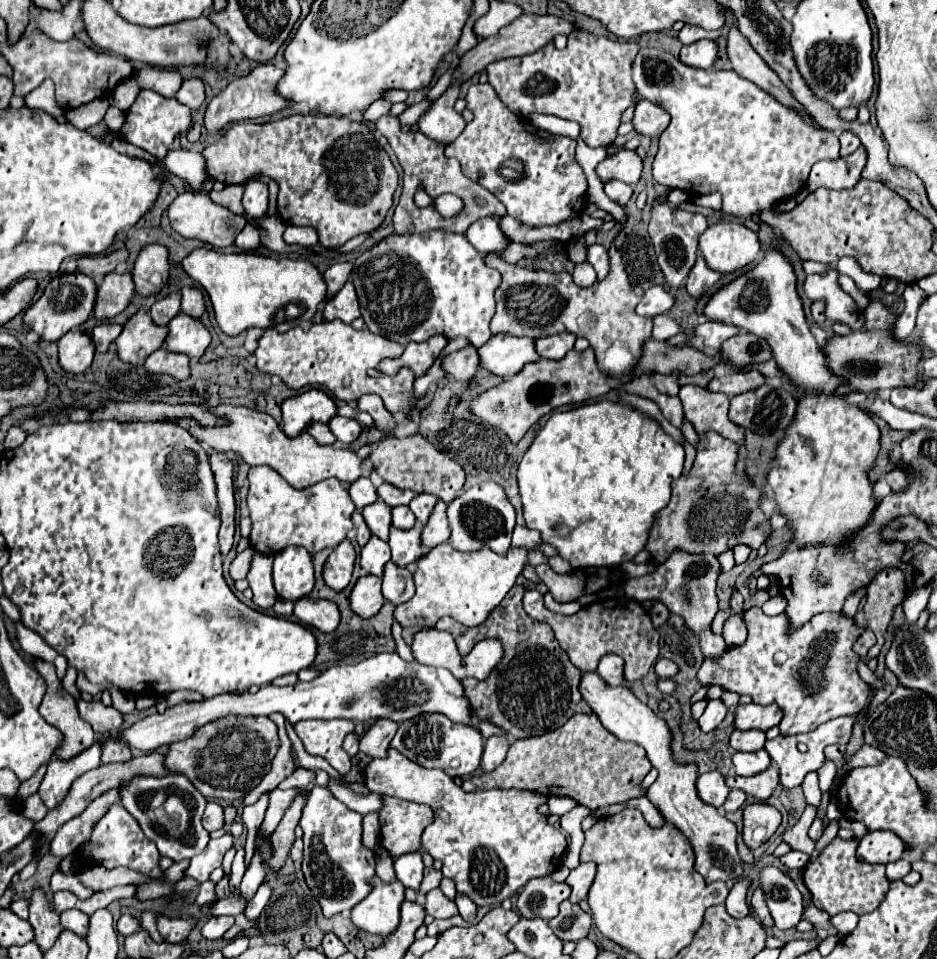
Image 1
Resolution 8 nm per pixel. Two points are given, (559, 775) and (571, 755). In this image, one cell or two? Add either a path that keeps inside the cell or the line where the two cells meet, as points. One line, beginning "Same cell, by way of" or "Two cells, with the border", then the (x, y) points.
Same cell, by way of (565, 765)

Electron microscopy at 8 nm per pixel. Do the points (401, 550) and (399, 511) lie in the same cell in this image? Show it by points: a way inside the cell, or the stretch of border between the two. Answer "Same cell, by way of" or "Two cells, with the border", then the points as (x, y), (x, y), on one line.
Two cells, with the border (391, 527), (399, 528), (400, 530), (410, 530), (410, 528), (413, 528), (418, 522)

